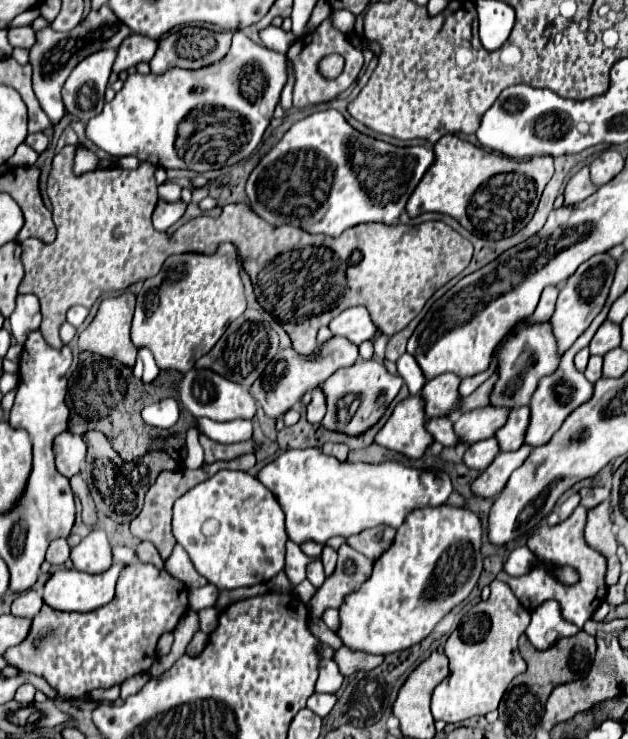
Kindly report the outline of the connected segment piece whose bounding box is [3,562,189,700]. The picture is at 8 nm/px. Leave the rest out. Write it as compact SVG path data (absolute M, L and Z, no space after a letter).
M129 564L119 580L115 598L93 610L93 612L61 612L51 606L43 606L41 612L33 618L27 638L5 652L5 660L9 666L19 668L21 672L29 672L41 676L49 682L49 686L63 698L81 698L95 688L111 688L115 684L123 684L127 678L143 674L157 660L157 642L163 634L173 632L181 620L181 616L189 608L189 592L187 586L181 584L165 570L157 570L151 564Z

